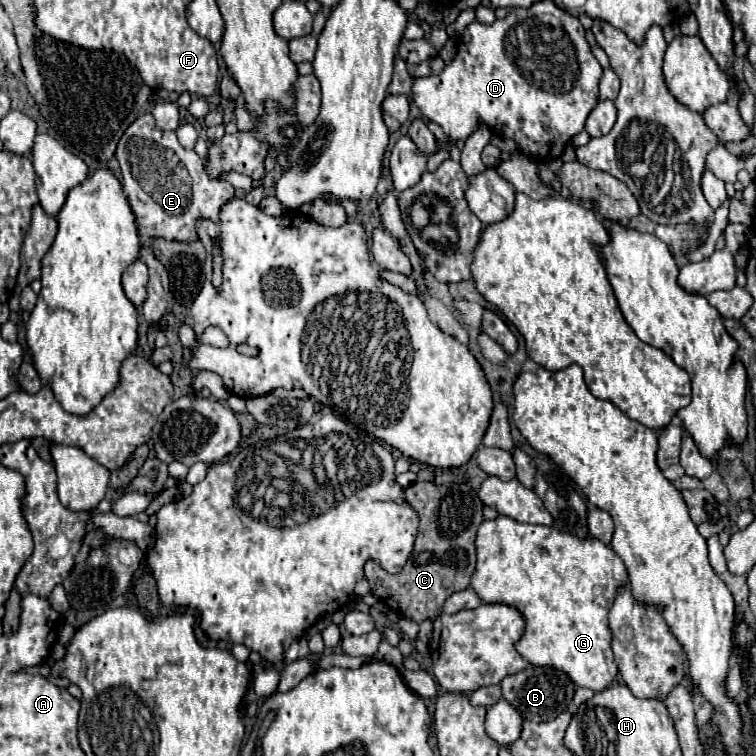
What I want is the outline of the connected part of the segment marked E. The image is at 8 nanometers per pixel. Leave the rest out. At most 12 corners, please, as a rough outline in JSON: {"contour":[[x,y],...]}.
{"contour":[[140,115],[120,137],[144,239],[196,241],[234,187]]}

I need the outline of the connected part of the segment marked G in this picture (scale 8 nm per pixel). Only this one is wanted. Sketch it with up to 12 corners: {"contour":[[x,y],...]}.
{"contour":[[482,521],[470,589],[532,665],[608,687],[628,577],[596,539]]}

